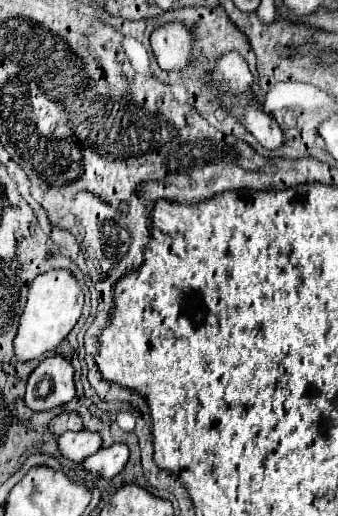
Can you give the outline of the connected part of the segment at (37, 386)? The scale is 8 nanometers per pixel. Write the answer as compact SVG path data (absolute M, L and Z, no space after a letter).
M54 355L32 371L24 401L32 411L50 411L72 401L74 393L74 367L68 359Z

